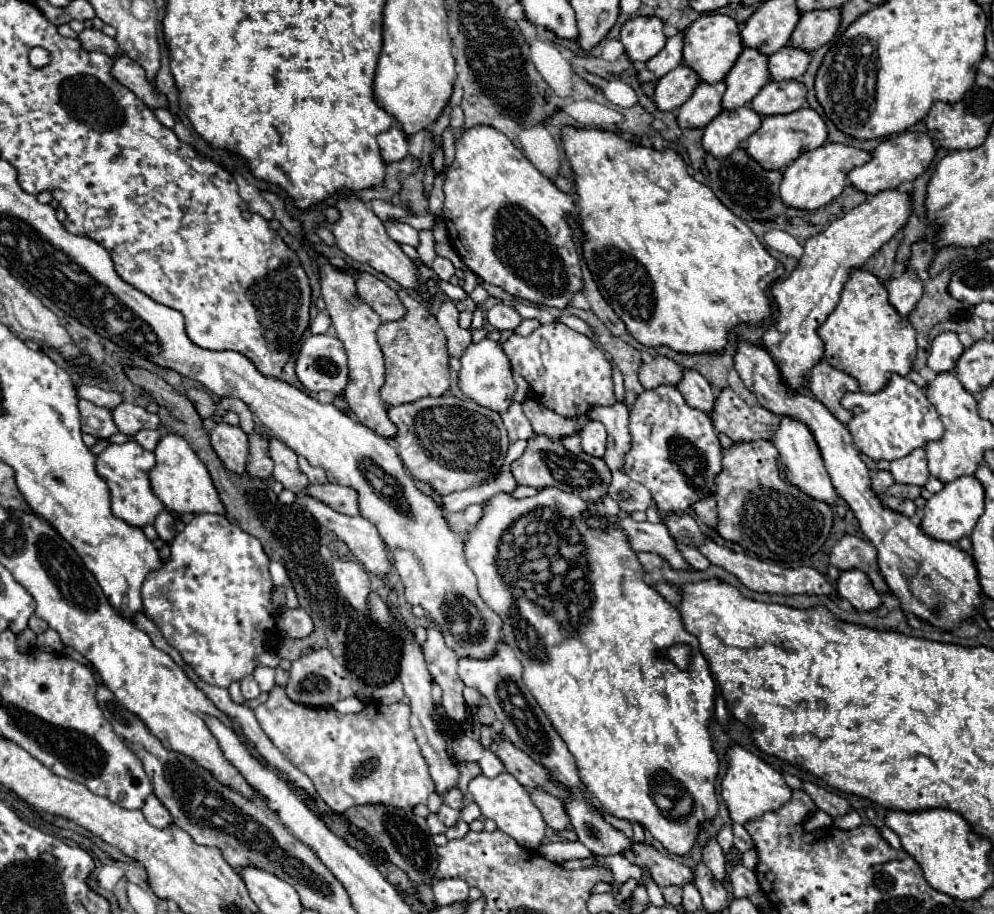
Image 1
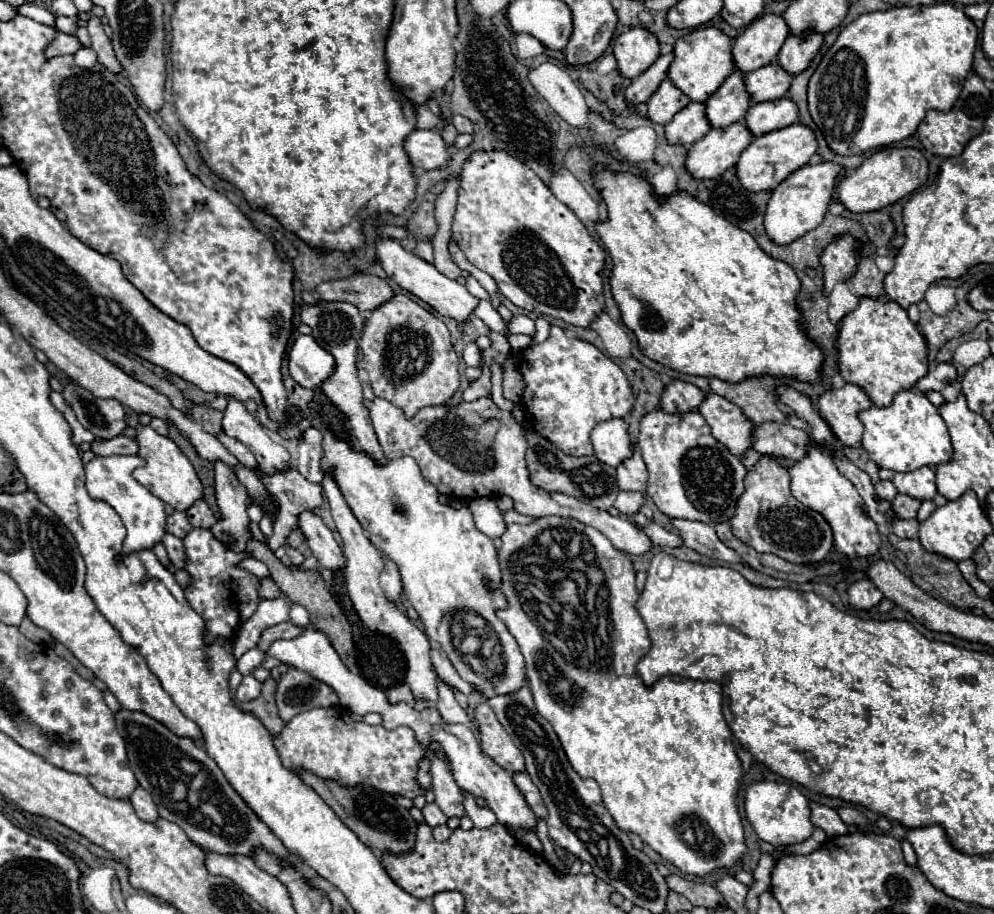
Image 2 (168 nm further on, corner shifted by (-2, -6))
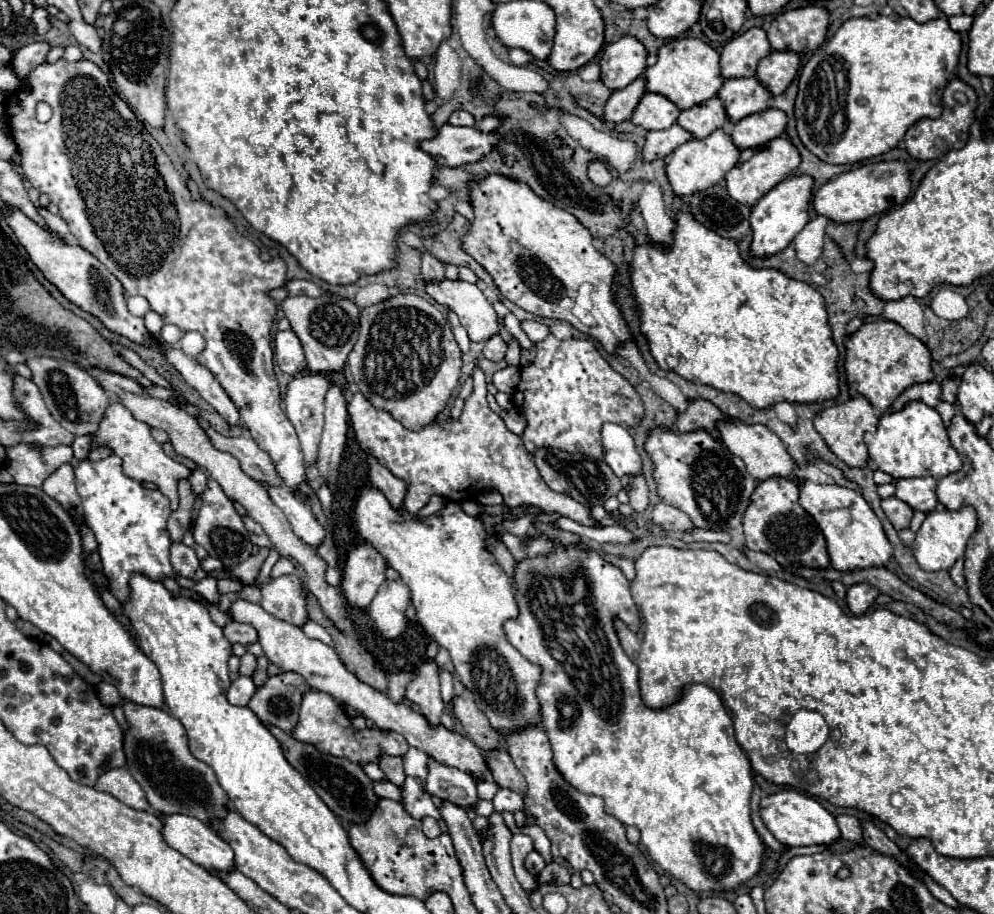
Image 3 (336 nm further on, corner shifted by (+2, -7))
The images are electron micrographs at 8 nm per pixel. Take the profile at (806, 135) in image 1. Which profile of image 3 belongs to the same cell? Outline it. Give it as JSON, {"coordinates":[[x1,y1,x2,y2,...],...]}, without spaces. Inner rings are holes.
{"coordinates":[[778,136,758,148,746,148,746,150,742,150,738,164,726,174,728,194,742,204,754,206,768,190,772,190,778,182,782,182,786,176,790,176,798,168,800,160,802,158,800,158,798,148,786,136]]}

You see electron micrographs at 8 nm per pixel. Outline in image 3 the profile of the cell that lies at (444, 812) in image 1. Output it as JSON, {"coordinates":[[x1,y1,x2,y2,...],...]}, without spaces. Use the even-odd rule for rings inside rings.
{"coordinates":[[406,778,406,784,404,784,404,790,402,790,402,806,406,808,406,812,412,816,412,818,426,818,426,816,432,816,432,818,438,818,438,808,434,806,432,798,422,792,420,788,420,782,416,778]]}

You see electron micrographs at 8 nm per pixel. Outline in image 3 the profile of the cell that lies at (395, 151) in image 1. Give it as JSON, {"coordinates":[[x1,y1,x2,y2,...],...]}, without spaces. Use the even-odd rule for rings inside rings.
{"coordinates":[[444,124,434,138,420,142,420,150,430,154,436,166,462,166,480,160,498,144,498,134,482,134,476,128]]}

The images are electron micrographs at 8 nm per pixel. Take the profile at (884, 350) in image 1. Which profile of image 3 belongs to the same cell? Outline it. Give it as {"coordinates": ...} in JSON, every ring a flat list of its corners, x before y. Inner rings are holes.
{"coordinates":[[890,320,862,322,862,326,846,340,846,382,882,414,912,384,934,380,930,368,930,350,922,340,908,334,900,324]]}

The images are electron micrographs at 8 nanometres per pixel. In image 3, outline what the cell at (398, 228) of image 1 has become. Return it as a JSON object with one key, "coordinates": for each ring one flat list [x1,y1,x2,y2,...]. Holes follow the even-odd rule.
{"coordinates":[[424,252,420,256,420,260,422,260,422,278,424,280,438,280,444,276,444,264,436,256,432,256,430,252]]}

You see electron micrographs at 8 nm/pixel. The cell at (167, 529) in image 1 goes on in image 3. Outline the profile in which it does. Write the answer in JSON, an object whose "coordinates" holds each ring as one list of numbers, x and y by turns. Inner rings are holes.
{"coordinates":[[174,542,170,546,170,562,172,562,174,572,184,578,194,578,198,566,200,566,196,552,182,542]]}

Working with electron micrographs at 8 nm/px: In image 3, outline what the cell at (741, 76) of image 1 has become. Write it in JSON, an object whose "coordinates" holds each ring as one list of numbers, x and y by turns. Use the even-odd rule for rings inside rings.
{"coordinates":[[718,96,702,102,700,106,682,110,678,116,678,124,688,132,692,132,694,138,706,138,708,134,726,126,728,122,730,120,728,120,724,102]]}

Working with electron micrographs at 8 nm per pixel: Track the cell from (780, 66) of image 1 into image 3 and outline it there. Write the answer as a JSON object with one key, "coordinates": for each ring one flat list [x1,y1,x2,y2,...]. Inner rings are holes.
{"coordinates":[[752,76,724,80,722,88,718,90,718,96,724,100,730,122,738,122,748,114,766,110,772,92,766,86,762,86,762,82,756,76]]}

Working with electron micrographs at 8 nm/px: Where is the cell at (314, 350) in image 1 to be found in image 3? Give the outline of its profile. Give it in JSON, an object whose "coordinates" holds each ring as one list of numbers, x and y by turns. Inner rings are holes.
{"coordinates":[[292,330,278,332,274,338,274,348,276,348,276,362,282,372,296,376,306,368,306,356,302,344]]}

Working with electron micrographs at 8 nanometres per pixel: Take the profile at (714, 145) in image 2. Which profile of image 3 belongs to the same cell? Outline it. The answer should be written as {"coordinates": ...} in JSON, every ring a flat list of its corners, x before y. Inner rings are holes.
{"coordinates":[[714,130,710,136,706,136,702,140,692,138,690,142,678,146,674,150,670,162,666,164,666,174,668,174,674,194,688,196,688,194,694,194,698,190,706,190,706,188,718,184,726,176,726,172,736,166,738,158,740,158,740,148,732,142,730,134,724,130]]}

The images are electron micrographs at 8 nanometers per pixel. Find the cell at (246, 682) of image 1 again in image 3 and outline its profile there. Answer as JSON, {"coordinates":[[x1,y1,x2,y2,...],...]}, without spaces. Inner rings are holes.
{"coordinates":[[238,676,232,682,232,686,230,686,226,696,228,696,228,702,234,704,234,706,248,706,250,698,254,696,254,692,256,692,256,686,254,686,252,678,250,676]]}

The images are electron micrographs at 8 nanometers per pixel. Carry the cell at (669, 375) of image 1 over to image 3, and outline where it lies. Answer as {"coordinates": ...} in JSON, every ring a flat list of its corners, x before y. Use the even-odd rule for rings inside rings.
{"coordinates":[[694,398,688,400,688,408,684,412,678,412,676,416,676,428,680,432,690,432,690,430,710,430,714,436,718,436,714,422,724,418,724,414,708,400,702,398]]}

